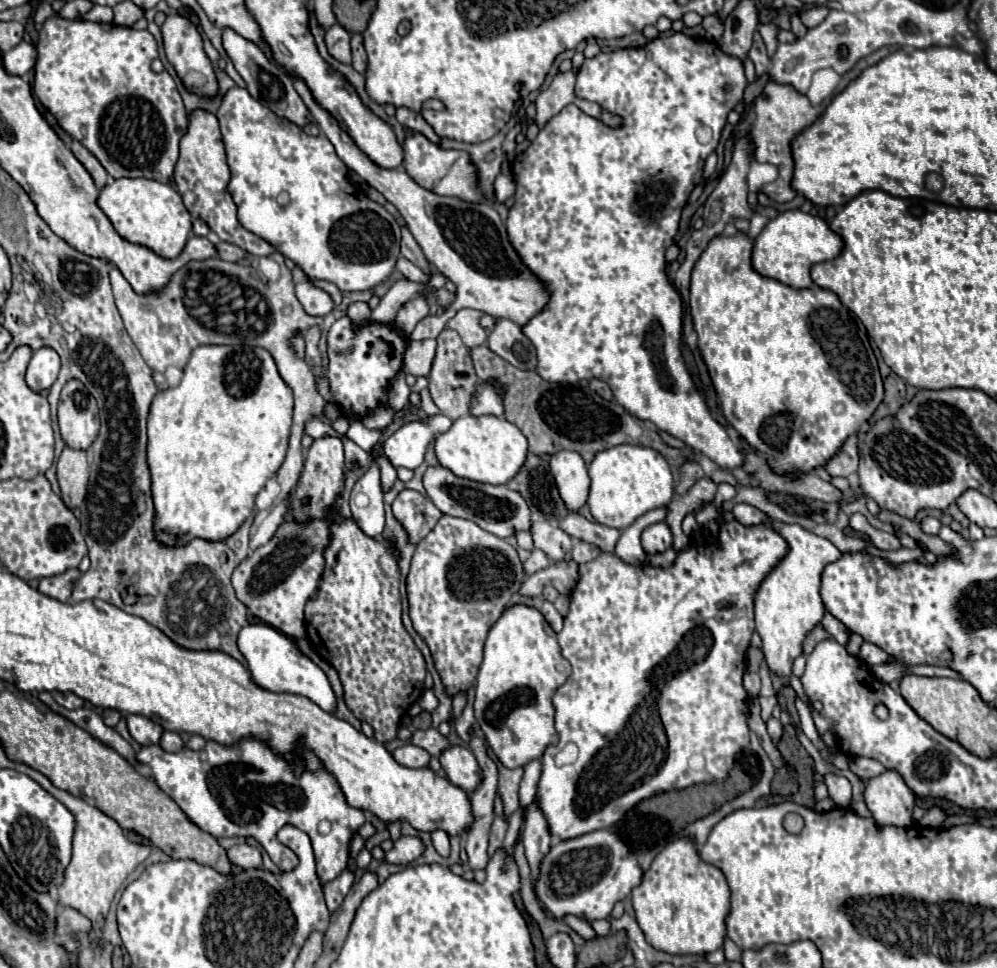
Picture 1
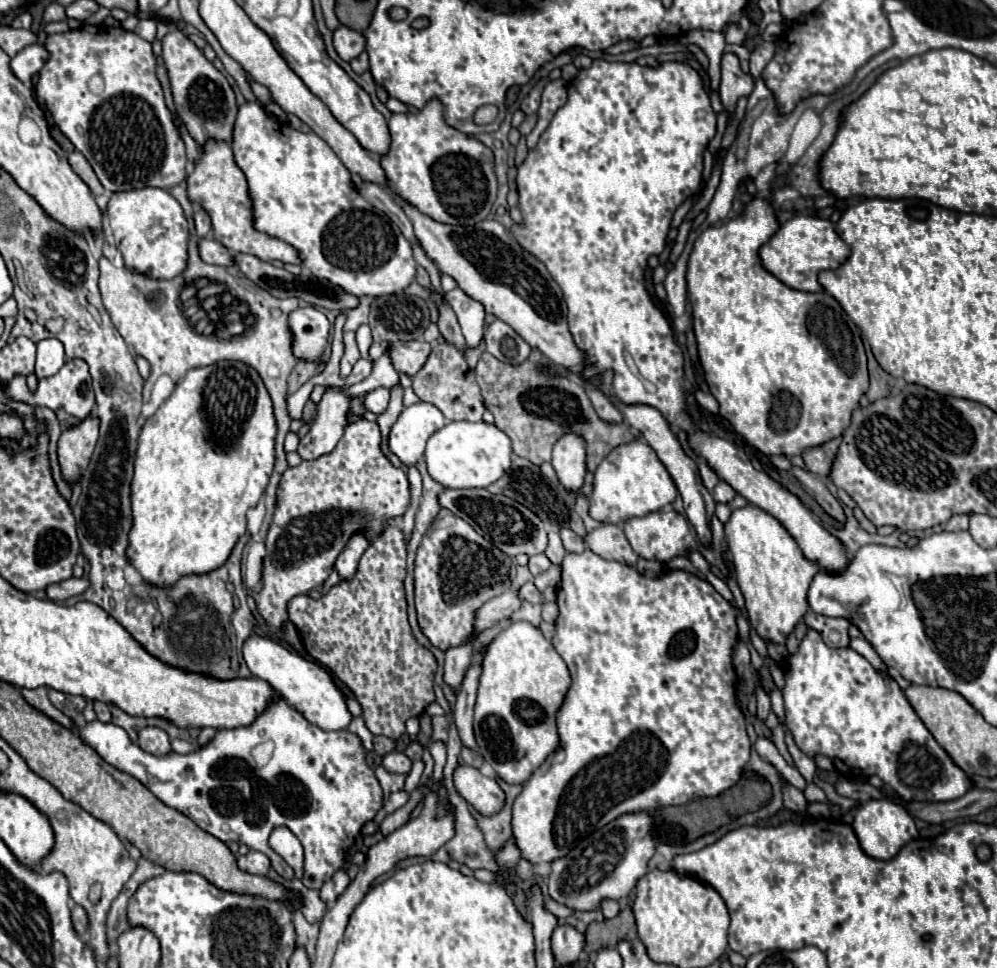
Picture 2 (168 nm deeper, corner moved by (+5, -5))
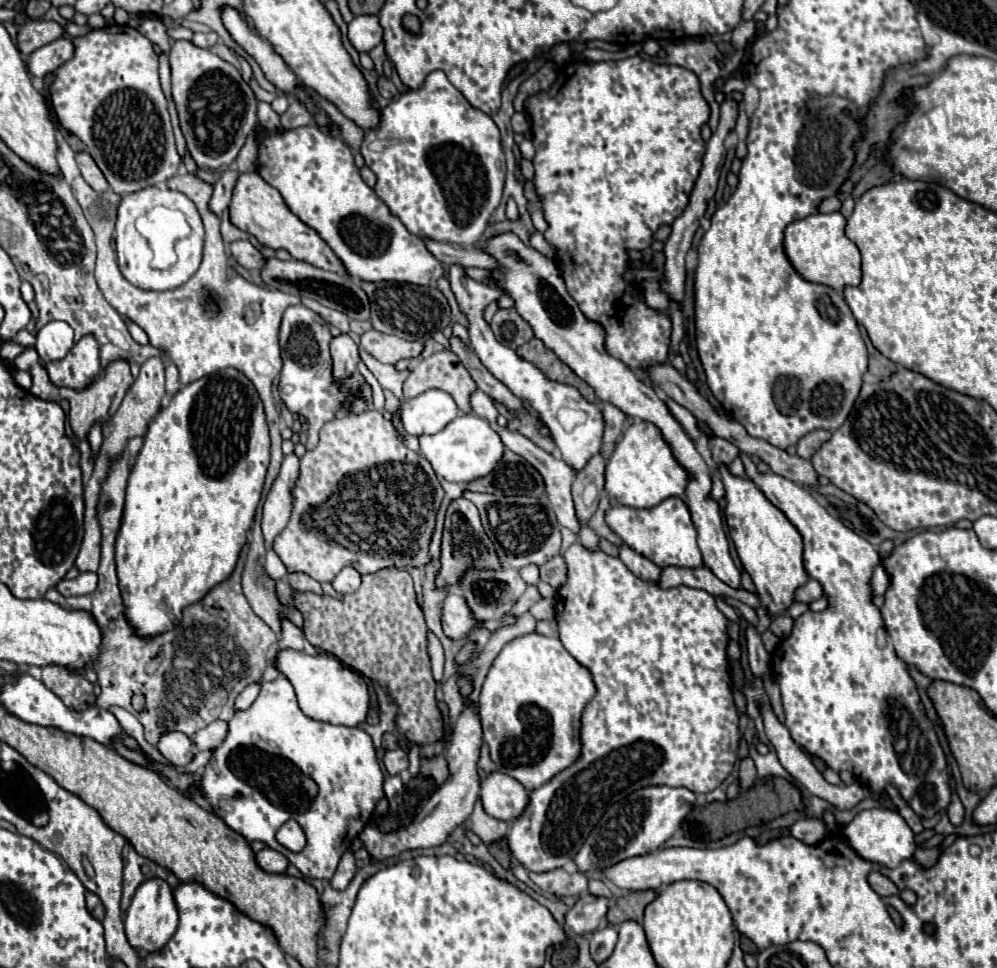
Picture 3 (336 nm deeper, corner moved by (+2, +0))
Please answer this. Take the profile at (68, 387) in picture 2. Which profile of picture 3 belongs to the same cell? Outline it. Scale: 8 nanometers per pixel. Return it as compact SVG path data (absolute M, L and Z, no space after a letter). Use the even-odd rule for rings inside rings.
M92 334L82 336L62 360L44 364L50 382L74 390L82 390L82 386L88 386L102 370L98 348L100 346Z

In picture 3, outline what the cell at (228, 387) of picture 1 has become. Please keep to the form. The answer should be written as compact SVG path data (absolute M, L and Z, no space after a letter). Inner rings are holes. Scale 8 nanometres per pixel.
M234 368L220 370L184 386L148 426L142 450L130 472L122 524L116 538L116 574L126 622L140 638L154 638L174 628L182 610L200 602L216 584L230 578L246 544L262 496L270 436L264 406L254 384Z

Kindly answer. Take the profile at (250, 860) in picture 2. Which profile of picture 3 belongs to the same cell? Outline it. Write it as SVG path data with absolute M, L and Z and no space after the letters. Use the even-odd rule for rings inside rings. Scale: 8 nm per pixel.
M264 848L262 852L258 852L256 854L256 862L260 864L262 870L266 870L266 872L278 872L278 874L286 872L286 868L290 864L286 856L282 856L280 852L276 852L272 848Z

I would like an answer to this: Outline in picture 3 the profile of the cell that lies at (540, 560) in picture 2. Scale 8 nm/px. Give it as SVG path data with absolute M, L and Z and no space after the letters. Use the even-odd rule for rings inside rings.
M554 556L550 562L540 566L540 580L548 582L554 588L560 588L566 582L566 562L560 556Z

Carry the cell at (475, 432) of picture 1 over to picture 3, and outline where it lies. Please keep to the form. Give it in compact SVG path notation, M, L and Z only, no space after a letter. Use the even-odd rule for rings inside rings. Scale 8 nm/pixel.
M460 414L444 430L436 434L422 434L418 440L420 452L428 458L434 472L448 482L458 484L466 484L472 482L474 478L490 474L490 470L494 470L498 458L502 458L504 452L502 440L498 438L496 430L492 430L492 426L484 418L478 418L474 414Z

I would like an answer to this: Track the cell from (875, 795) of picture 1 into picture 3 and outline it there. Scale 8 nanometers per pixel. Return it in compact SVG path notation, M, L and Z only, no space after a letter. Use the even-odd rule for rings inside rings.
M874 808L874 810L862 810L860 814L854 816L854 820L850 824L844 826L842 836L846 838L848 846L862 856L868 862L878 862L882 866L888 868L896 868L900 866L904 860L910 860L914 850L916 850L916 842L914 842L914 834L908 828L908 824L904 822L904 818L894 812L894 810L886 810L886 808Z

